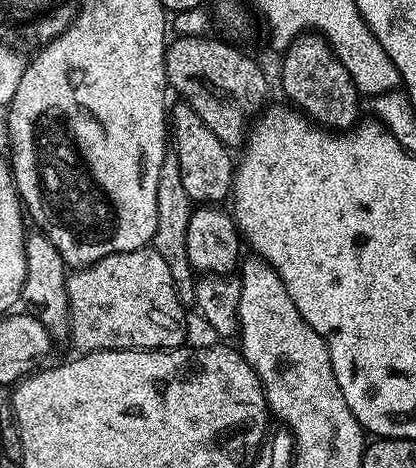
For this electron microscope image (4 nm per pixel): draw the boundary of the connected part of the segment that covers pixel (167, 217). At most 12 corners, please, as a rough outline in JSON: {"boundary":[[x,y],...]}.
{"boundary":[[166,153],[155,192],[152,249],[171,268],[181,305],[195,303],[187,223],[195,203],[177,155]]}

